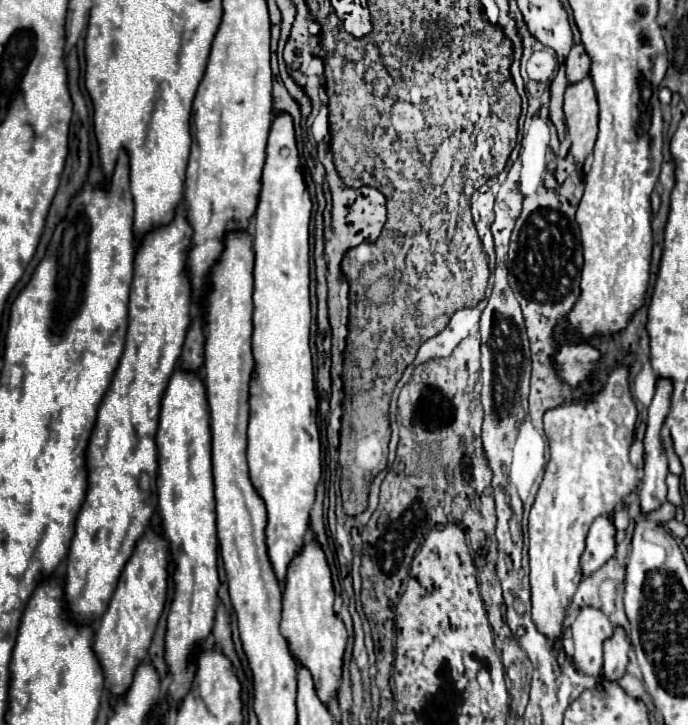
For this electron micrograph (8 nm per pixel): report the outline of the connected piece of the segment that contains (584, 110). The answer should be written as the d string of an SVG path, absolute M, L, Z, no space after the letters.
M591 75L583 77L567 89L565 117L571 139L569 153L577 165L583 165L587 155L593 151L599 123L599 101Z

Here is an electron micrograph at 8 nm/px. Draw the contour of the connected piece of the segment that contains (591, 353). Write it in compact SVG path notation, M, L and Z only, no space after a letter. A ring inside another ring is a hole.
M581 341L577 345L563 345L555 355L555 365L563 381L569 385L579 385L579 381L589 375L597 359L599 351L595 351L587 341Z

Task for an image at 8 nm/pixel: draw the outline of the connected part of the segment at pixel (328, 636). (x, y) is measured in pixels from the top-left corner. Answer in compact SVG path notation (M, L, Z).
M305 539L303 547L293 557L287 569L287 579L283 585L281 633L287 637L289 649L295 659L311 671L317 695L323 703L329 703L339 689L343 653L347 643L345 625L333 611L333 599L335 591L325 551L315 539Z

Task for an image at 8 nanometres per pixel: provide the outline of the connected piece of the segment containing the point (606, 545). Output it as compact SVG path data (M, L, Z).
M613 513L601 515L595 519L595 523L589 529L587 535L587 547L581 557L583 563L583 575L589 575L597 571L607 559L613 557L615 553L615 523L613 523Z

